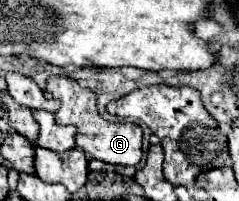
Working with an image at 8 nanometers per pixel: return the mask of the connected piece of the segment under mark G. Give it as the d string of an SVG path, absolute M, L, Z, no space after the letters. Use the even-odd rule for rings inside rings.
M50 77L46 91L60 101L60 109L56 113L58 125L74 125L76 131L76 147L80 147L90 159L104 161L108 165L138 165L142 159L142 129L134 123L104 121L96 111L96 95L82 87L78 81L70 77Z

